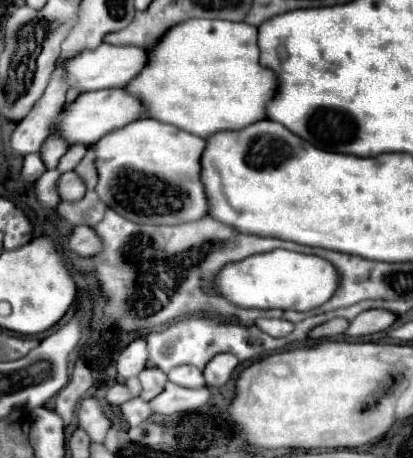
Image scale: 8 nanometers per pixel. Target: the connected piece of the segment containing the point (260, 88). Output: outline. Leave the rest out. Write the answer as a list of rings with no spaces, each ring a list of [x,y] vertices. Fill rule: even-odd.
[[[190,18],[178,22],[148,48],[146,66],[126,84],[126,92],[142,102],[148,118],[178,126],[190,134],[206,138],[218,130],[238,130],[250,122],[266,118],[266,104],[276,92],[276,76],[268,68],[260,68],[256,46],[258,30],[244,22]]]

